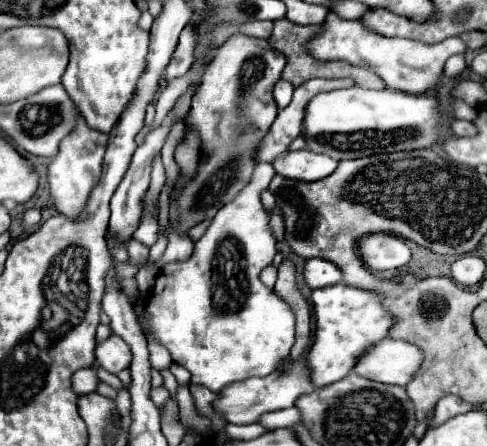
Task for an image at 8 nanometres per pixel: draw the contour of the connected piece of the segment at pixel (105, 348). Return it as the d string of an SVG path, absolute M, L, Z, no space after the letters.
M111 335L103 343L99 343L95 355L97 355L97 363L109 373L119 373L123 369L129 369L133 361L133 353L129 345L117 335Z

